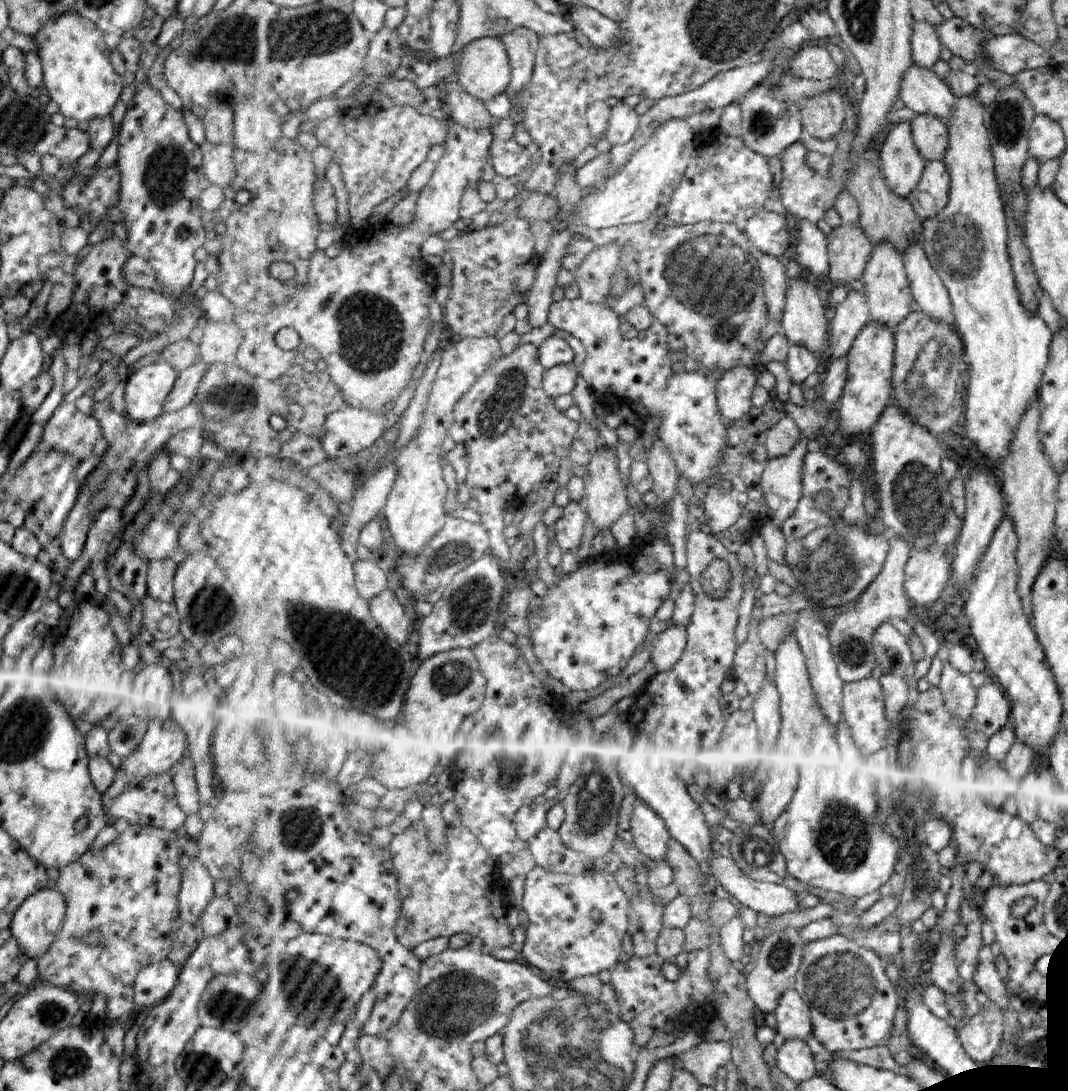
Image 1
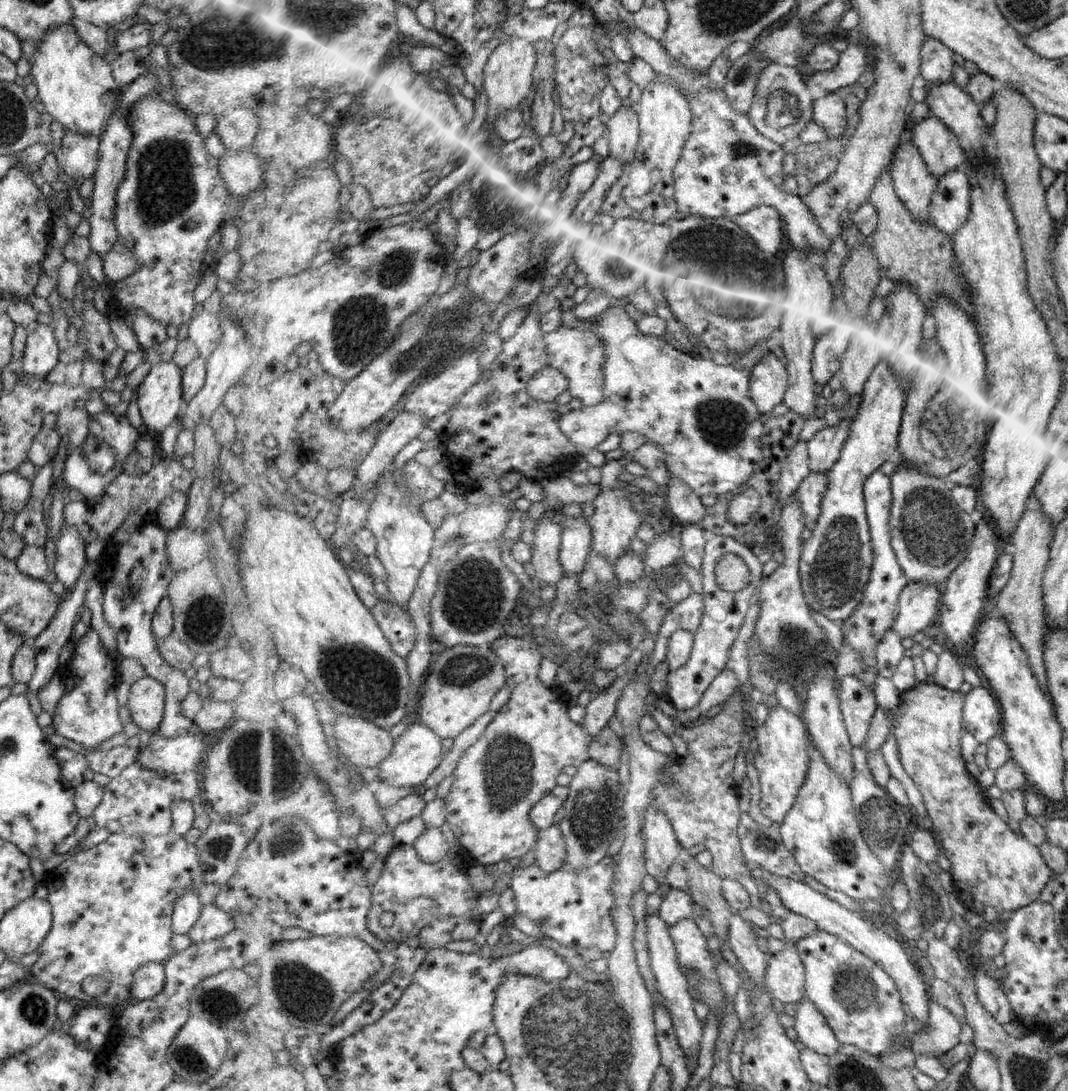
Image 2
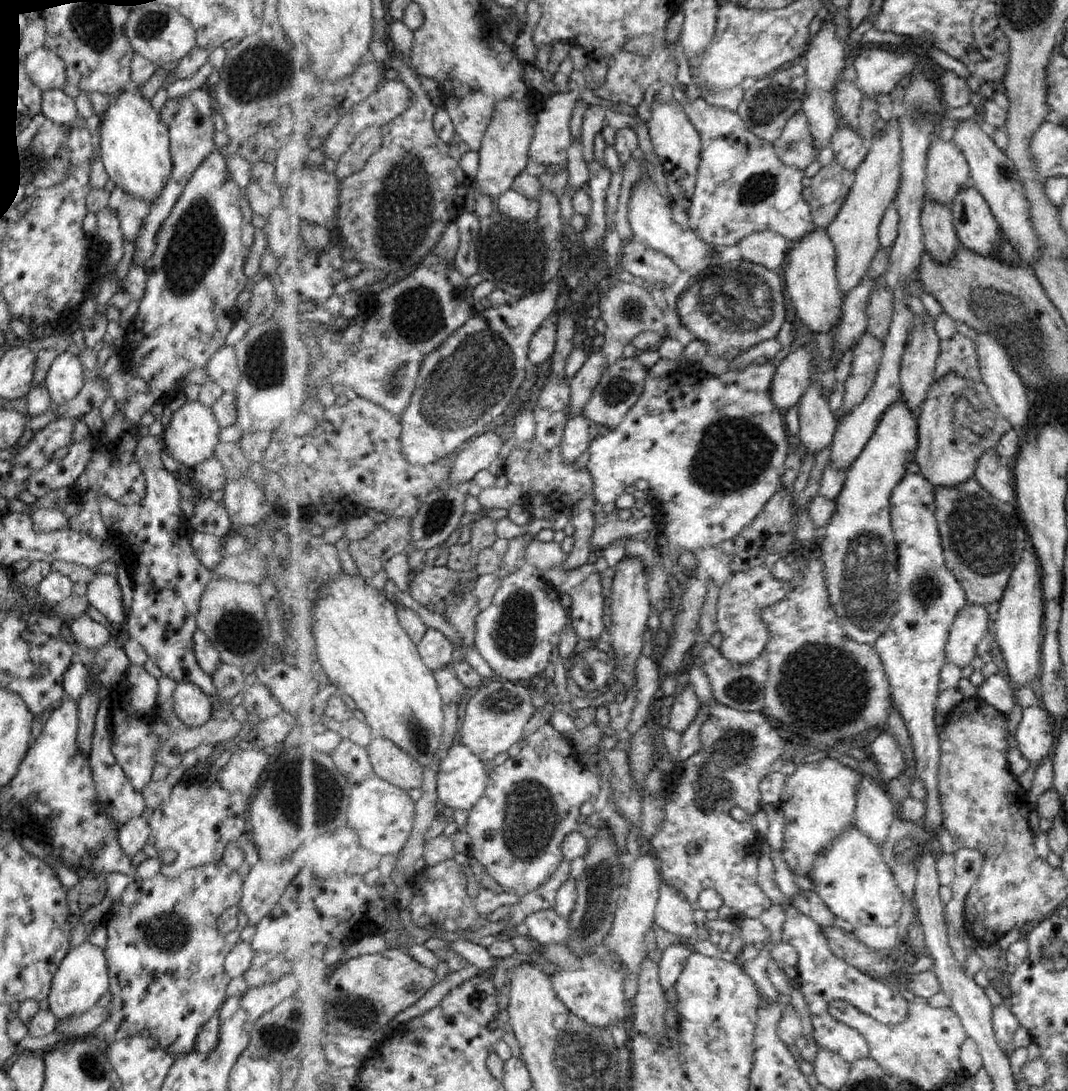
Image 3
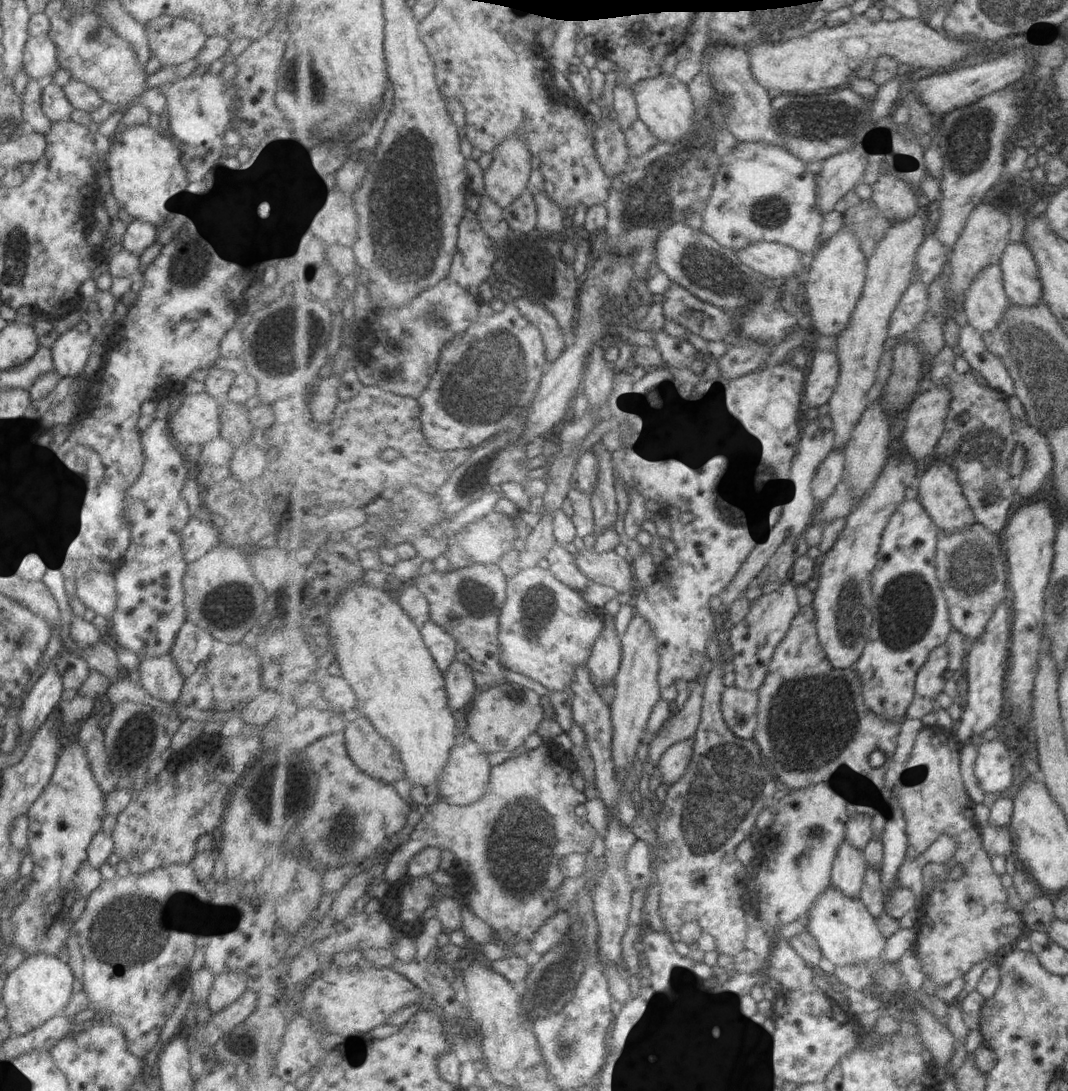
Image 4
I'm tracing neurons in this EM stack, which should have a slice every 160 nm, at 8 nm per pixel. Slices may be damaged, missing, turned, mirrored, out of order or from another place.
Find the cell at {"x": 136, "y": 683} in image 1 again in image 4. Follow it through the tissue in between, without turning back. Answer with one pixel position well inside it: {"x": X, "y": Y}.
{"x": 158, "y": 677}

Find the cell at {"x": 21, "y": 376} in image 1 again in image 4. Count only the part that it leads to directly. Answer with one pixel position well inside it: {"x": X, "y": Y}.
{"x": 69, "y": 353}

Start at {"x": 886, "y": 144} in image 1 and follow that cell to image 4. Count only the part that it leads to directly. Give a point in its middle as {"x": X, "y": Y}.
{"x": 987, "y": 303}

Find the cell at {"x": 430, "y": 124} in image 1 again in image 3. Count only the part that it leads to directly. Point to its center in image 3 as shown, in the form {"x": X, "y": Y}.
{"x": 392, "y": 214}

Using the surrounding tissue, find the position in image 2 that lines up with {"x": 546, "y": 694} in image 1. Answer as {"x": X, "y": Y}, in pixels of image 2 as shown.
{"x": 556, "y": 686}

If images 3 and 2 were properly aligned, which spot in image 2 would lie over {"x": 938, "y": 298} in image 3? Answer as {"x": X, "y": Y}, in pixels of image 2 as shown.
{"x": 922, "y": 299}

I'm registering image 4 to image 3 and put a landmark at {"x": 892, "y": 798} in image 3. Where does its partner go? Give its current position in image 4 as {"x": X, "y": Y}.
{"x": 864, "y": 826}

